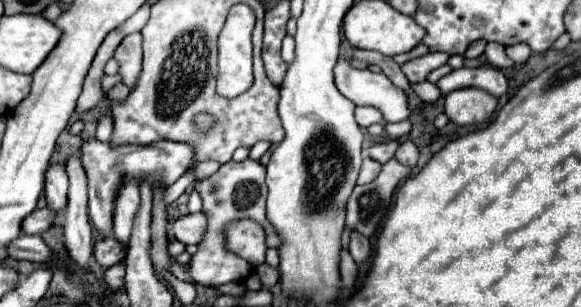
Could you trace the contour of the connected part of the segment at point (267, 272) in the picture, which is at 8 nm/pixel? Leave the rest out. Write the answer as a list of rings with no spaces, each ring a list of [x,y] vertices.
[[[258,267],[258,277],[262,283],[262,289],[272,289],[278,283],[278,271],[272,267]]]

